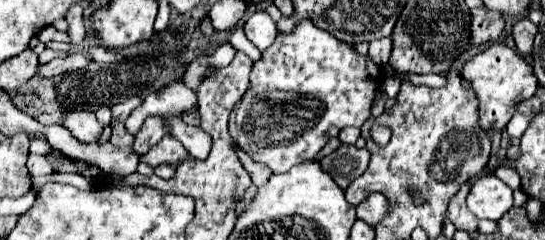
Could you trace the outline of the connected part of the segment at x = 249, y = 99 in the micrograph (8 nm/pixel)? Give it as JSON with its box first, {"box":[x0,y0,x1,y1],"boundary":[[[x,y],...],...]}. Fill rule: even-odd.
{"box":[229,21,379,173],"boundary":[[[303,21],[303,25],[299,25],[299,29],[295,29],[295,33],[289,33],[289,35],[283,35],[279,33],[275,43],[263,51],[263,59],[261,61],[255,61],[253,69],[251,69],[251,87],[247,89],[247,93],[241,97],[241,101],[235,105],[235,109],[231,111],[229,115],[229,135],[233,137],[233,141],[253,159],[253,161],[261,161],[265,163],[267,167],[273,169],[273,173],[283,173],[283,171],[289,171],[293,165],[299,165],[299,163],[305,163],[309,159],[313,159],[325,145],[329,139],[337,137],[341,129],[353,125],[353,127],[361,127],[369,115],[371,115],[371,103],[373,103],[373,97],[375,97],[375,89],[379,85],[377,81],[377,75],[367,71],[367,63],[373,63],[369,55],[361,57],[353,51],[351,45],[343,45],[341,41],[335,41],[335,37],[331,37],[331,33],[323,31],[323,29],[315,29],[315,25],[311,25],[311,21]]]}

